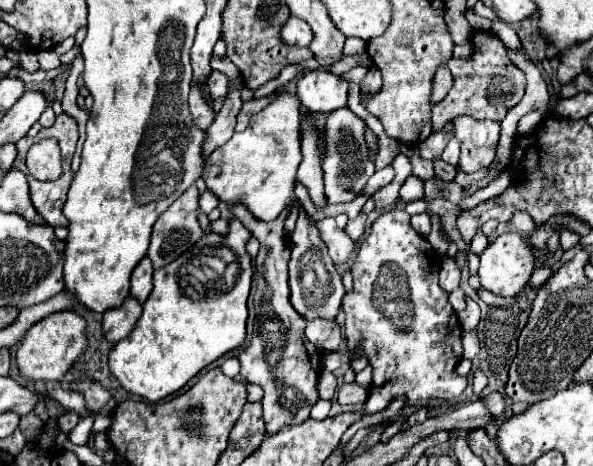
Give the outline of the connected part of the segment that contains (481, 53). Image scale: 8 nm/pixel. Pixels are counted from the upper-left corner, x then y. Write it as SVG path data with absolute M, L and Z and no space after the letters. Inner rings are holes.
M473 32L471 40L483 40L483 50L475 48L469 60L451 60L447 66L455 78L453 88L431 112L433 112L433 130L441 130L455 116L467 114L475 120L497 120L501 122L509 108L513 108L525 94L525 74L513 66L507 52L503 50L503 42L493 32Z

